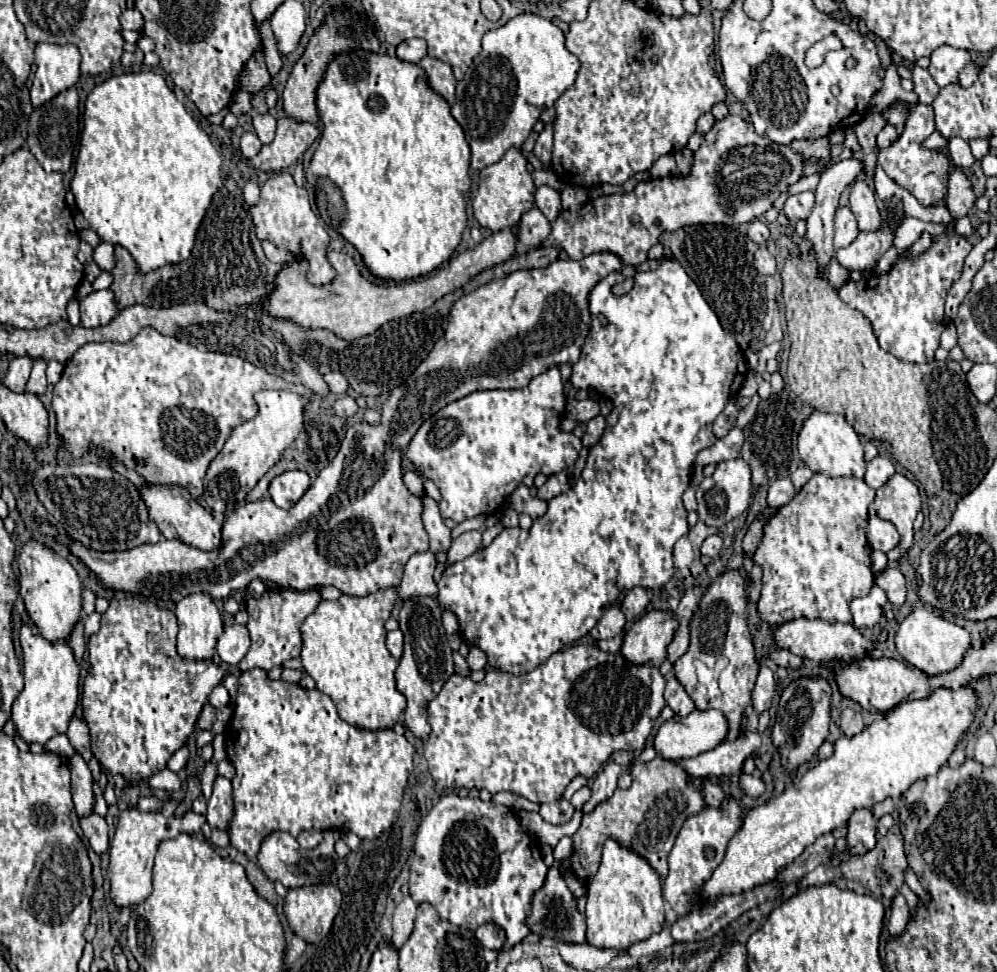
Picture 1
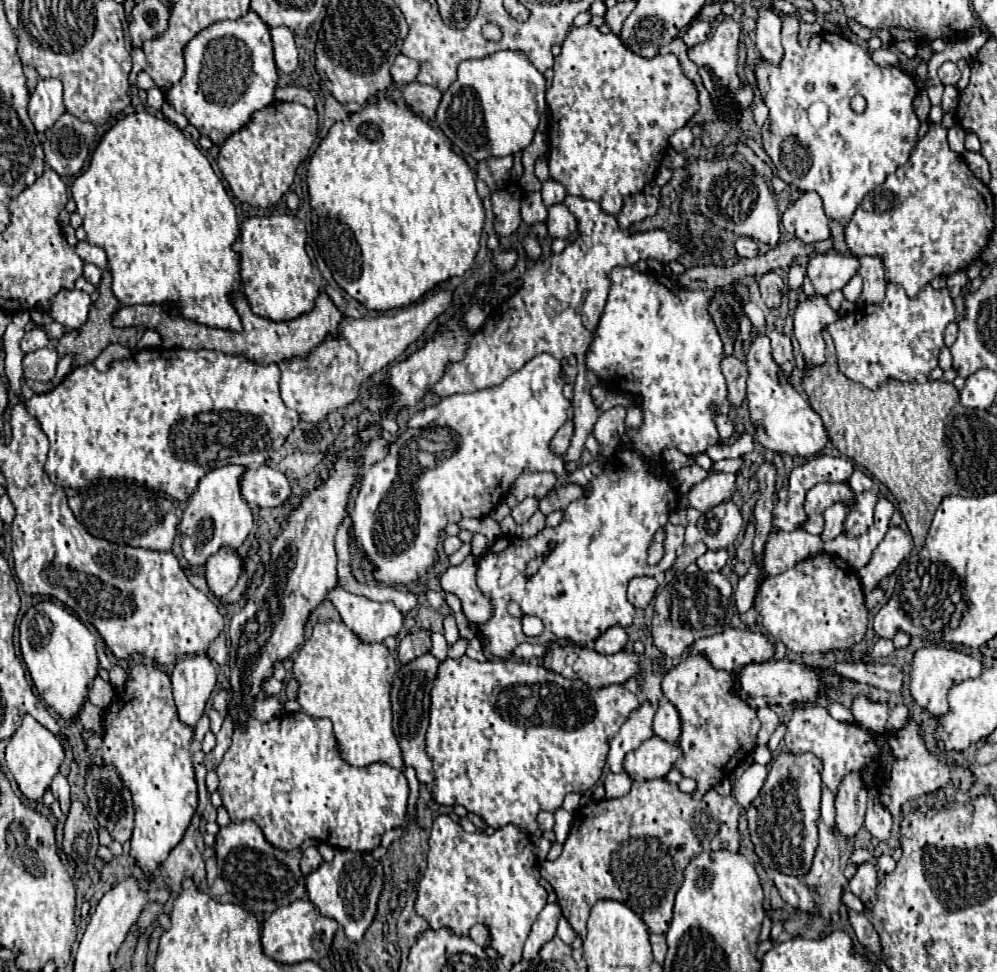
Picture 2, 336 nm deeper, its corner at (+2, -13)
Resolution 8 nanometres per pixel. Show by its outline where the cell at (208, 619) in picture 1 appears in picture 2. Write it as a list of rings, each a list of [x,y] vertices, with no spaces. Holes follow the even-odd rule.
[[[187,655],[177,661],[171,673],[173,697],[179,719],[189,727],[195,727],[195,723],[201,719],[215,681],[217,671],[207,655]]]

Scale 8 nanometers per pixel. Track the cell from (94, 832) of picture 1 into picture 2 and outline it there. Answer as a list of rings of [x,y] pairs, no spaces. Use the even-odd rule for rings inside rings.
[[[61,773],[55,775],[55,779],[51,783],[51,791],[59,799],[63,815],[67,815],[67,811],[69,811],[69,783],[67,783],[67,779]]]

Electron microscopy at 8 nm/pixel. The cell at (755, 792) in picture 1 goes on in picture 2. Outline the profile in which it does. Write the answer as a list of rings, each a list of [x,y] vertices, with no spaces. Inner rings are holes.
[[[651,779],[641,783],[633,781],[629,795],[621,799],[591,801],[575,811],[569,837],[563,843],[563,853],[559,855],[557,861],[541,863],[541,877],[545,877],[553,885],[555,893],[559,893],[561,911],[581,939],[585,937],[585,923],[589,917],[589,909],[597,899],[617,899],[643,917],[643,921],[649,927],[649,933],[665,933],[671,923],[673,899],[683,881],[683,869],[687,867],[689,859],[703,849],[737,851],[739,849],[737,817],[739,817],[739,805],[731,797],[721,797],[715,791],[705,793],[703,799],[695,799],[691,793],[679,791],[679,785],[673,785],[665,779]]]

